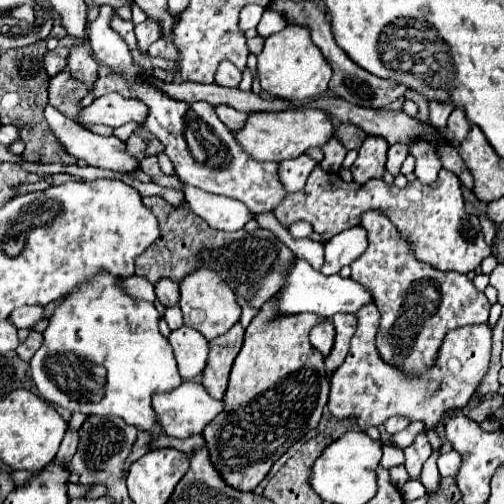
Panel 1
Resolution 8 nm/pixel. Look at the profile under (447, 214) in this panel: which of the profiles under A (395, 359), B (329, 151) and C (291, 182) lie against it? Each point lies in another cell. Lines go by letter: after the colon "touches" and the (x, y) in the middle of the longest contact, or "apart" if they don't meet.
A: touches (407, 242)
B: touches (327, 170)
C: touches (305, 183)

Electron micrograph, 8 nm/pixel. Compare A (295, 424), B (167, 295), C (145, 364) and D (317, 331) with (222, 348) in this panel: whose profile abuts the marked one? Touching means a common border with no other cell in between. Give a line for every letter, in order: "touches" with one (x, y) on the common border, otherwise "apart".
A: touches (233, 363)
B: apart
C: apart
D: apart

